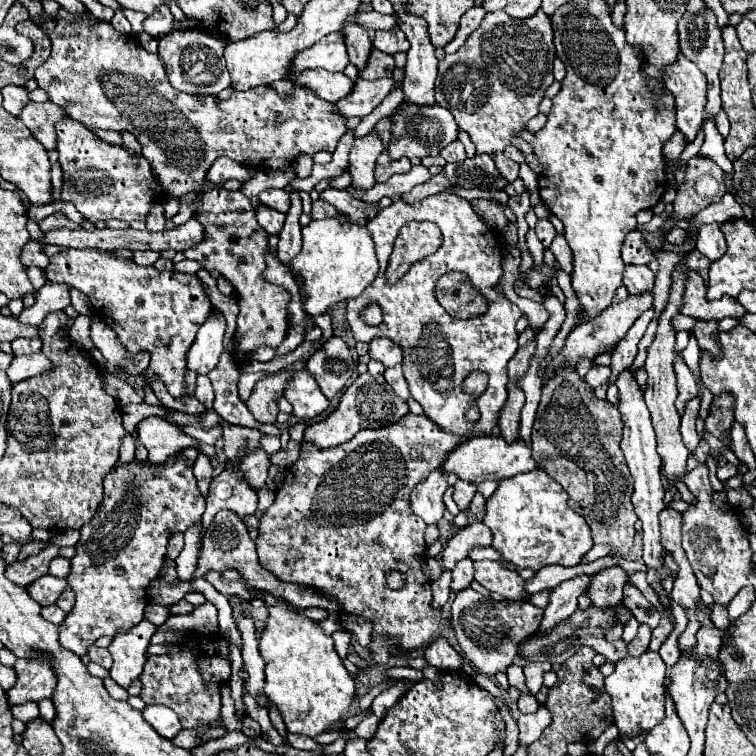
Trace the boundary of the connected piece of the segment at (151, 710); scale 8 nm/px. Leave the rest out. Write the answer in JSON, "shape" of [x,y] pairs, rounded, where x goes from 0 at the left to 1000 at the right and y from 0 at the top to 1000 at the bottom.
{"shape":[[[194,934],[189,939],[189,950],[205,963],[208,971],[216,976],[231,976],[239,968],[239,955],[234,944],[221,934]]]}

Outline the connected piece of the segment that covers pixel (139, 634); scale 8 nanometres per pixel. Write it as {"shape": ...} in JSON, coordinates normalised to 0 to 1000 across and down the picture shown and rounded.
{"shape":[[[187,820],[179,831],[157,836],[149,844],[149,852],[144,854],[144,862],[149,868],[149,884],[144,892],[165,913],[189,886],[189,878],[194,873],[192,860],[205,836],[208,836],[205,825],[200,825],[197,820]]]}

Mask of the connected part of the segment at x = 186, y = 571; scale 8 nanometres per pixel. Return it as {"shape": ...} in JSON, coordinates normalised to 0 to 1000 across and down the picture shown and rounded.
{"shape":[[[261,693],[255,701],[245,704],[245,725],[239,728],[239,733],[231,741],[237,767],[242,767],[242,770],[250,770],[261,751],[261,733],[263,733],[263,714],[266,714],[263,698],[266,698],[266,693]]]}

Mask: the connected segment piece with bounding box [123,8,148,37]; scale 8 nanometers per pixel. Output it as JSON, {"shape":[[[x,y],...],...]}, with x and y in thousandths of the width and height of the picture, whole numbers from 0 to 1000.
{"shape":[[[163,12],[163,17],[168,26],[173,32],[173,45],[175,48],[180,49],[183,48],[187,42],[189,42],[189,28],[196,22],[194,19],[184,15],[177,15],[173,12]]]}

